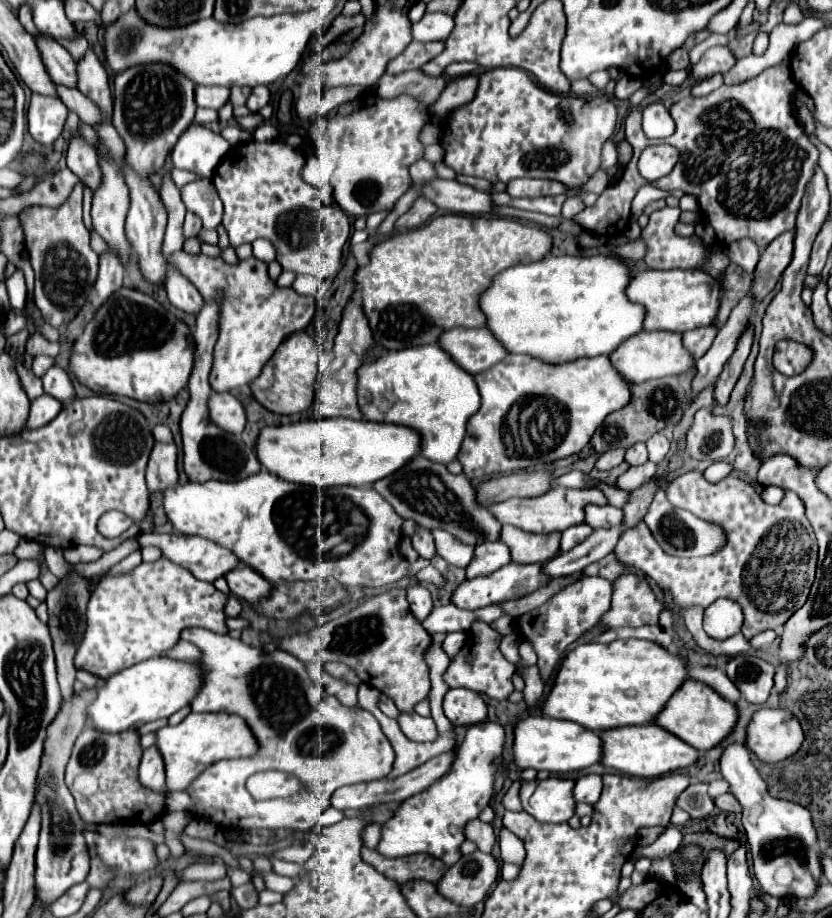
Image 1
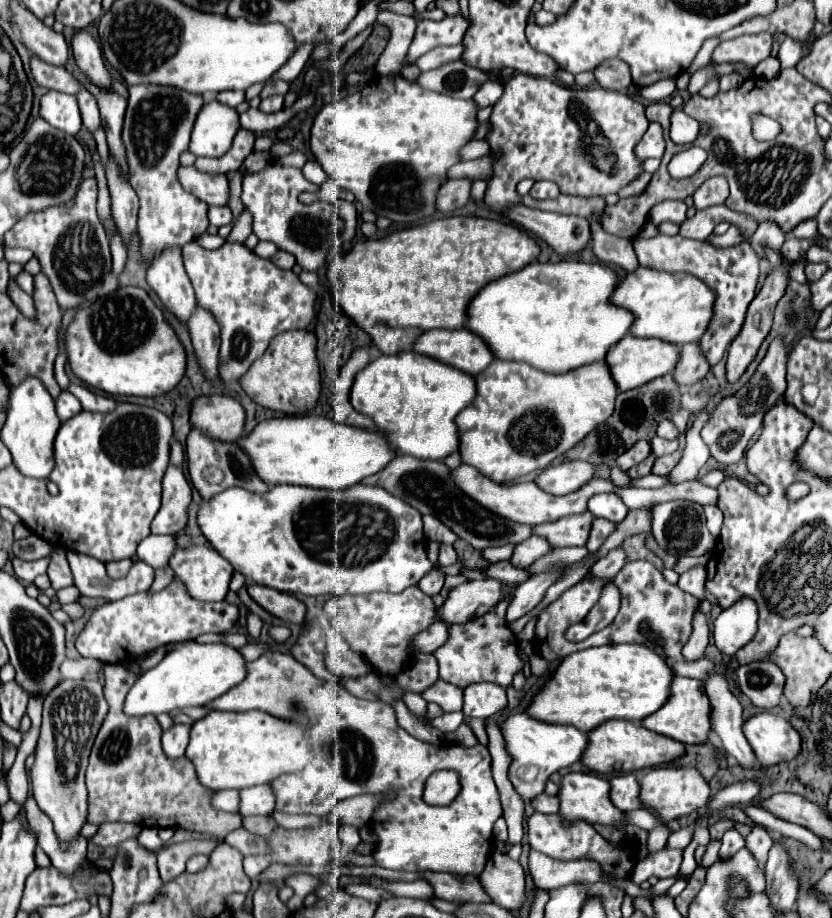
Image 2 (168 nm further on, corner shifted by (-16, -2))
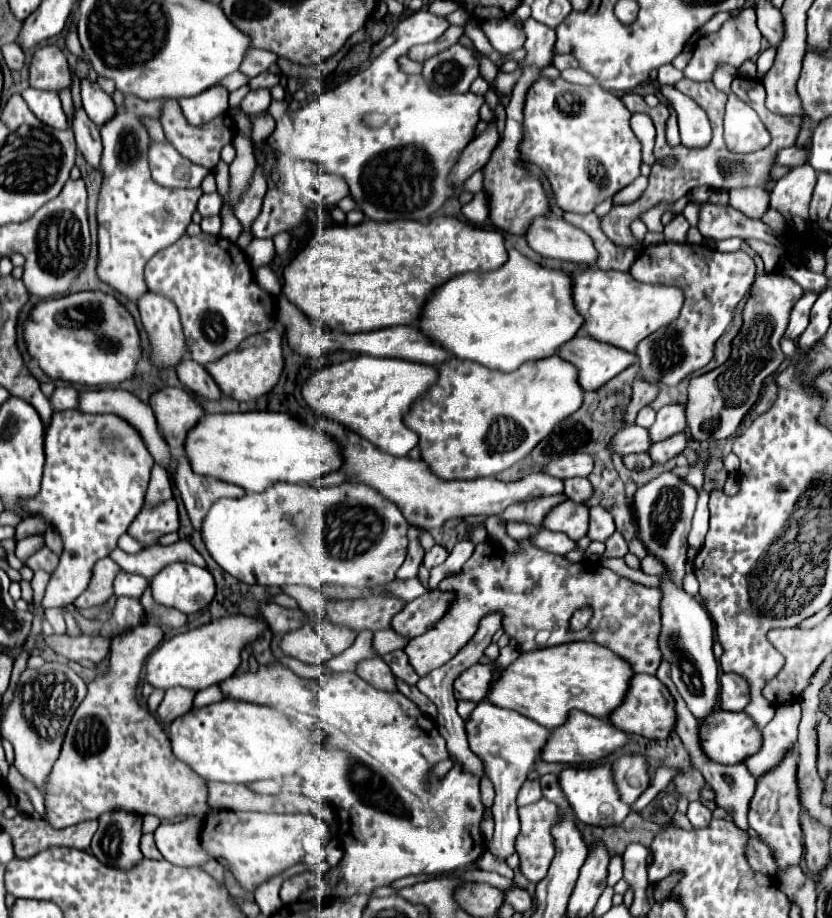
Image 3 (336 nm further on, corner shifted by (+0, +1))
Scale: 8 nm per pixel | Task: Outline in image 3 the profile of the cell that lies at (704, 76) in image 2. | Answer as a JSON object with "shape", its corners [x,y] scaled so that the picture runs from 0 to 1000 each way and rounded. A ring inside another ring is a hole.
{"shape":[[[798,93],[793,95],[793,99],[815,123],[817,156],[829,162],[849,160],[856,151],[856,138],[844,119],[837,112],[829,112],[829,106],[815,101],[815,97],[808,93]]]}

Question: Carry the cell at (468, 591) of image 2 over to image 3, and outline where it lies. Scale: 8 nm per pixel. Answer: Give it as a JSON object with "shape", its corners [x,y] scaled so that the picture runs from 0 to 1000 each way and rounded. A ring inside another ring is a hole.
{"shape":[[[512,644],[500,655],[493,655],[490,659],[486,659],[486,663],[471,672],[469,683],[478,692],[488,696],[498,696],[512,690],[514,685],[519,685],[524,676],[529,676],[529,672],[538,666],[538,657],[543,657],[543,650],[546,650],[543,646]]]}

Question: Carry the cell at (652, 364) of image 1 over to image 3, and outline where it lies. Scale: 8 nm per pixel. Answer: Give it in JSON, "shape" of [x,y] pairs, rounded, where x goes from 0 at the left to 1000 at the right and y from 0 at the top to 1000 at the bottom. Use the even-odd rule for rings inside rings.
{"shape":[[[707,365],[688,367],[668,382],[668,387],[692,400],[695,419],[702,426],[719,424],[726,415],[740,411],[740,406],[764,393],[762,385],[750,385],[748,380],[721,374]]]}

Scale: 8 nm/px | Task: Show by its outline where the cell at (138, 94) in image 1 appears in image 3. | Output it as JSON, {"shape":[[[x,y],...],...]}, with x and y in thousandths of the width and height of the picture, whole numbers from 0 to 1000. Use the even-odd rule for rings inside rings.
{"shape":[[[149,106],[149,121],[142,121],[135,132],[130,132],[125,138],[120,138],[123,147],[123,173],[120,173],[120,184],[123,184],[123,204],[118,212],[118,228],[115,228],[115,239],[118,239],[118,304],[127,310],[132,310],[137,317],[149,321],[156,328],[166,328],[173,317],[173,289],[175,284],[190,276],[192,271],[207,267],[212,260],[216,260],[224,254],[224,247],[231,243],[231,234],[236,230],[236,221],[243,212],[243,206],[204,206],[195,204],[180,193],[180,182],[178,182],[178,156],[180,147],[175,138],[168,134],[166,127],[188,127],[192,125],[192,108],[190,110],[168,110],[166,106]]]}

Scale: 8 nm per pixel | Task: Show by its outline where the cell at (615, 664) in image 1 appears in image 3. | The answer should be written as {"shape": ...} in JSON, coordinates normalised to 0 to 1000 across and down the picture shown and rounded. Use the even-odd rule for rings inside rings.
{"shape":[[[678,700],[625,711],[625,716],[591,742],[587,764],[599,770],[618,772],[656,794],[666,794],[680,785],[680,779],[688,772],[728,783],[750,761],[760,735],[755,722],[745,720],[745,716],[724,703]]]}

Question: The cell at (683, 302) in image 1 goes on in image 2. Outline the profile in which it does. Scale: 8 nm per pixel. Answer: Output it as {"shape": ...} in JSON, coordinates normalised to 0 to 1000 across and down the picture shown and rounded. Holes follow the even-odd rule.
{"shape":[[[769,290],[764,296],[748,303],[743,309],[736,329],[748,336],[755,336],[764,349],[757,357],[757,364],[767,368],[791,368],[808,375],[837,373],[849,362],[856,344],[861,320],[841,303],[822,296],[793,296]]]}

